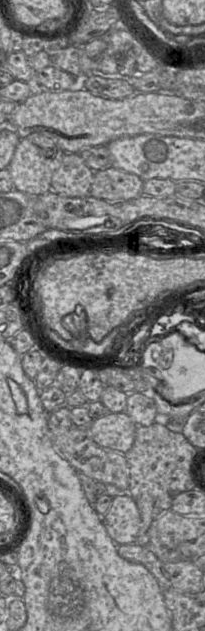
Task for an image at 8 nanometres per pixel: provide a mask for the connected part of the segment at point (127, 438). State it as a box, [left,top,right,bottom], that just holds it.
[88,412,137,454]

